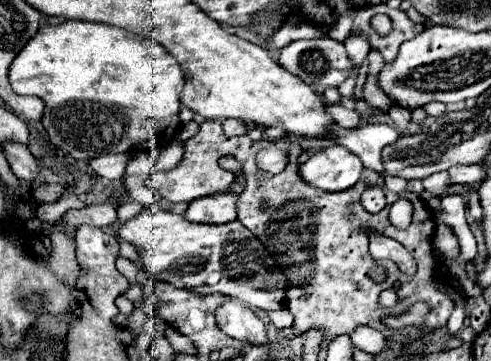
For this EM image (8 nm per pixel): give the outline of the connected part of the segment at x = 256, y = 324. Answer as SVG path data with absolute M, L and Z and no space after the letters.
M227 299L221 307L217 307L217 325L223 333L237 341L265 343L267 331L263 321L237 299Z

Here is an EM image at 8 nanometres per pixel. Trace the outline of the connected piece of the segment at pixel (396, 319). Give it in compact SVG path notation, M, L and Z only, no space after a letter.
M415 303L411 307L407 307L401 315L389 315L383 321L387 323L389 329L401 331L401 329L409 329L409 327L423 327L423 317L429 313L429 305L427 303Z

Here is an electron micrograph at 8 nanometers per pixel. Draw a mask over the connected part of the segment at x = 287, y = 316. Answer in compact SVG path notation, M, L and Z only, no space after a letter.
M283 309L283 311L271 311L269 317L271 317L271 321L273 321L273 325L277 329L283 329L283 327L291 327L293 325L293 315L287 309Z

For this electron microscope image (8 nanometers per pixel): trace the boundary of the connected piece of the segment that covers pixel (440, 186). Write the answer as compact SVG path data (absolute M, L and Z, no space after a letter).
M435 173L435 175L427 177L423 181L423 185L425 185L427 191L431 191L431 193L435 193L439 197L449 187L449 177L447 177L447 173Z

